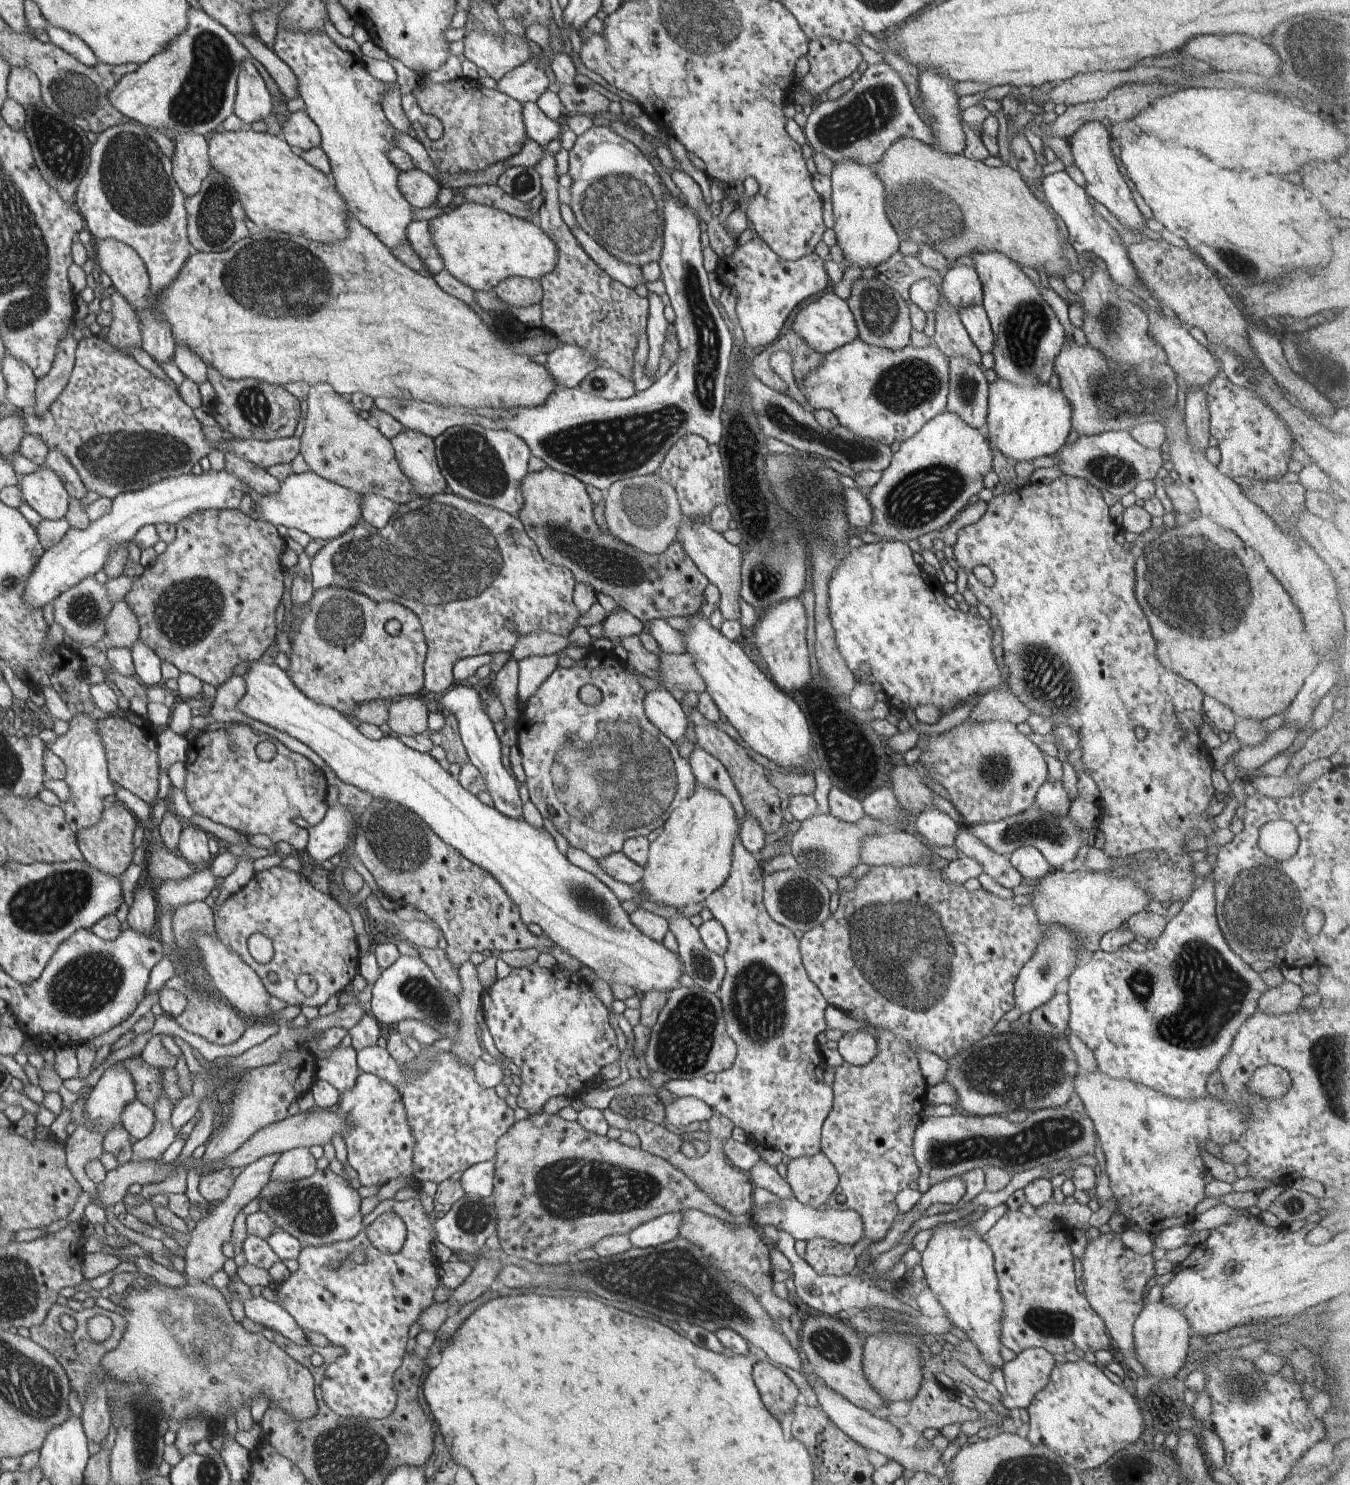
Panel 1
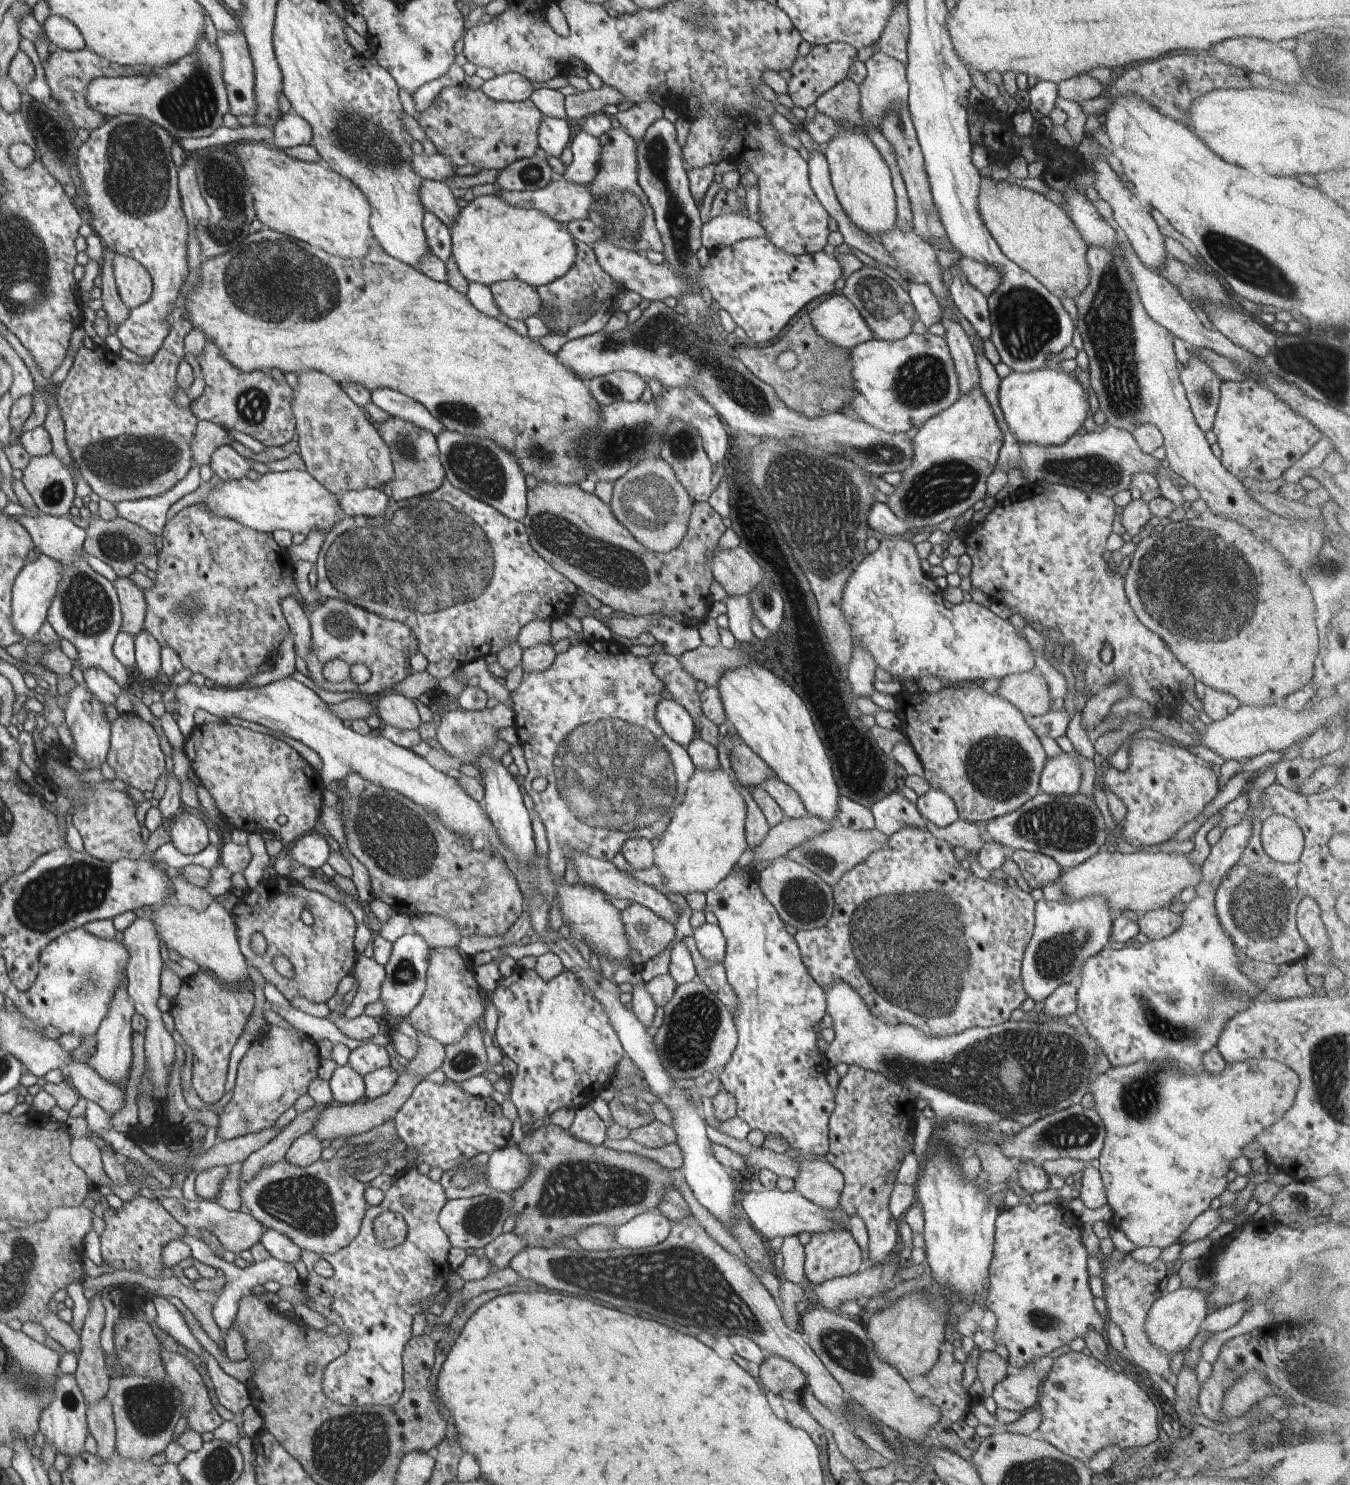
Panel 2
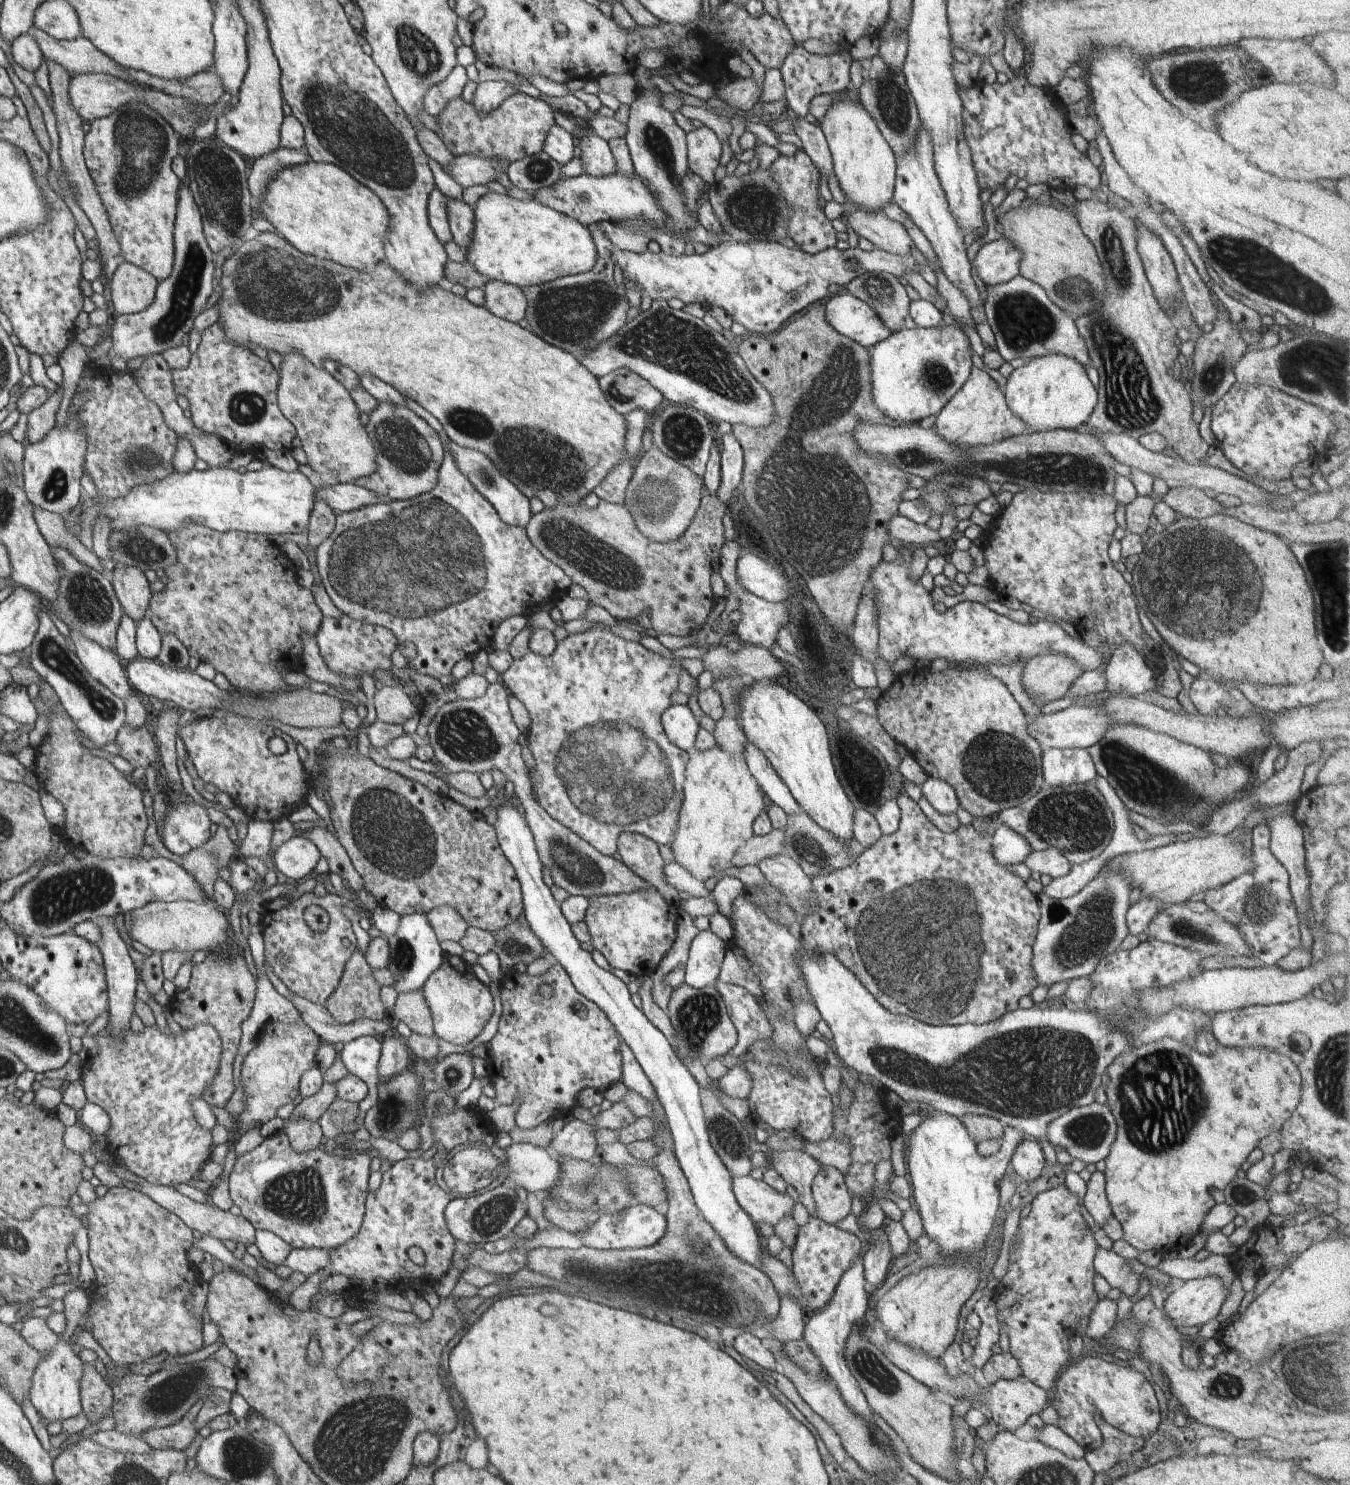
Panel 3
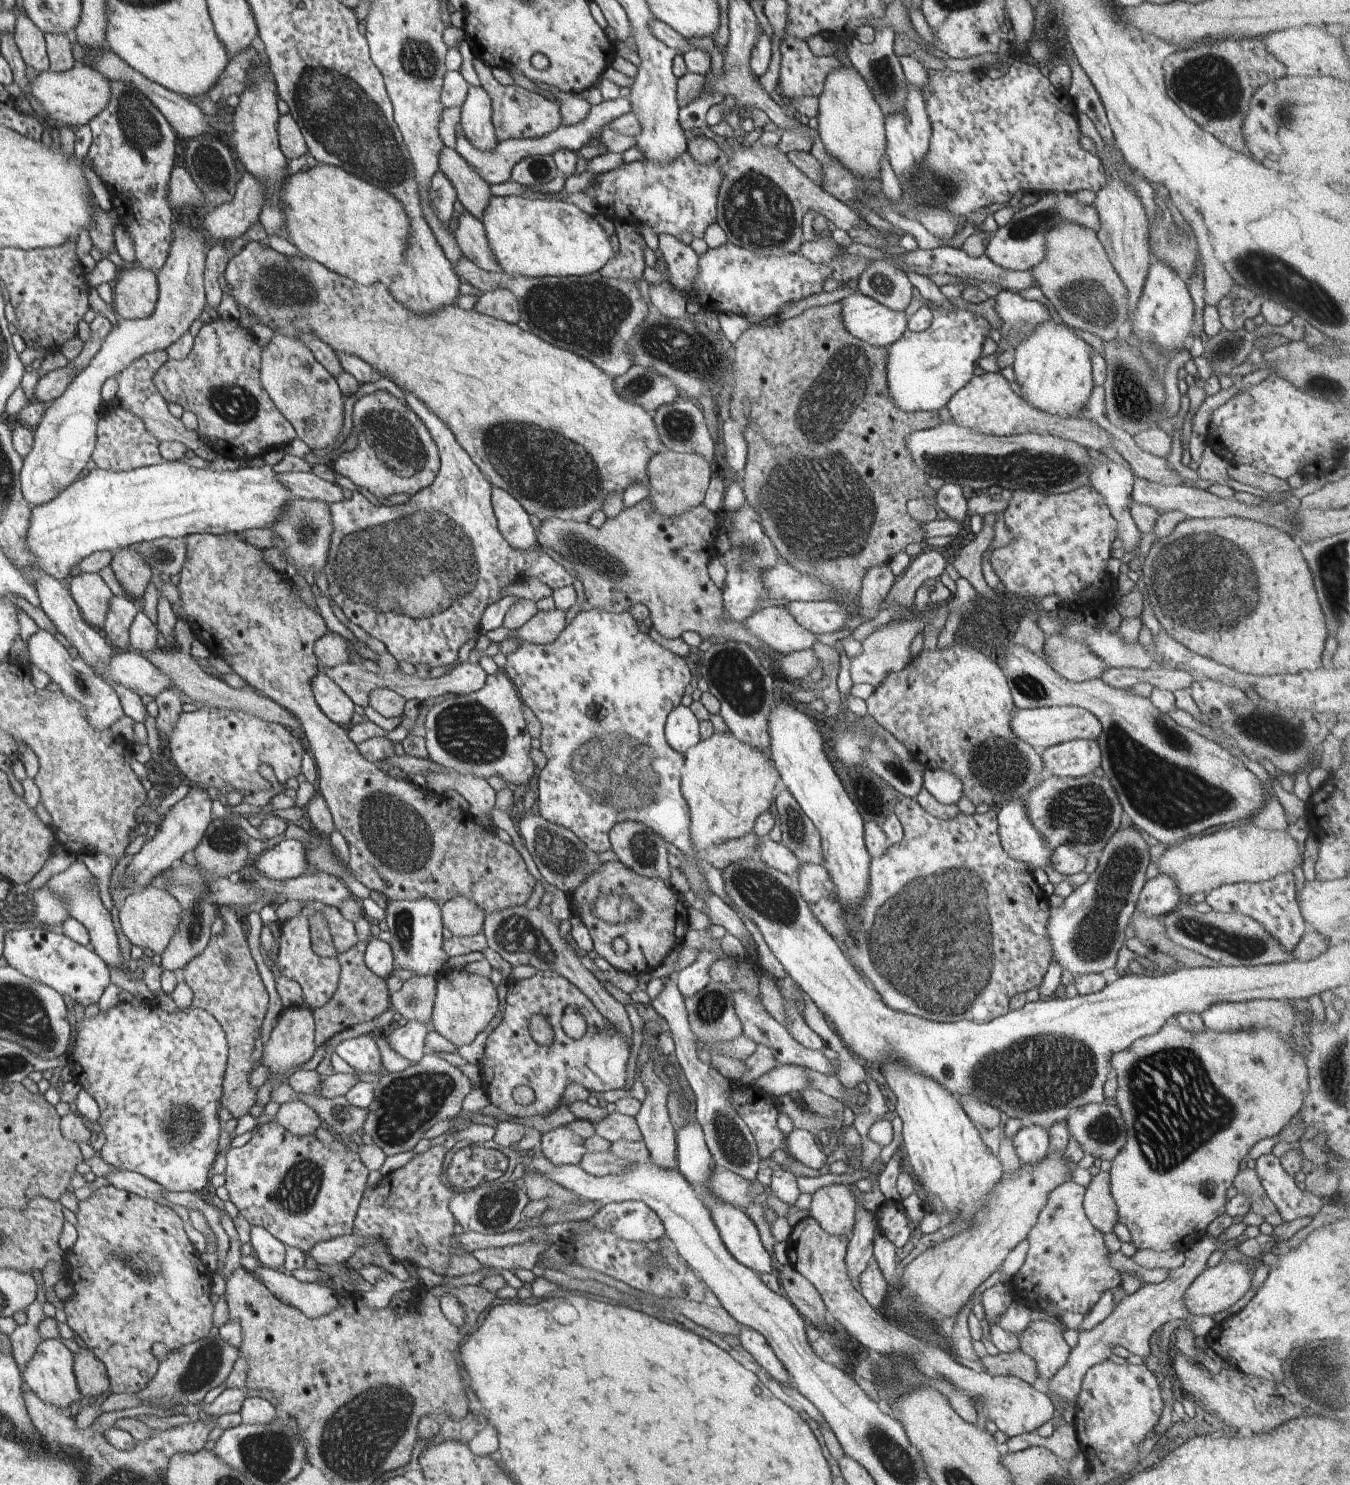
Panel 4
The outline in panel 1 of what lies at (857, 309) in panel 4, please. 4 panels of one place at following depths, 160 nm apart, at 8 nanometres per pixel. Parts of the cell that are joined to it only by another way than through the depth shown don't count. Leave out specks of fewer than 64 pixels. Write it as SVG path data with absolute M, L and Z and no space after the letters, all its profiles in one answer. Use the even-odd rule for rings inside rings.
M824 292L818 300L800 308L792 330L802 336L802 340L819 354L826 355L842 346L854 342L858 335L856 320L848 307L848 302L838 298L833 292Z

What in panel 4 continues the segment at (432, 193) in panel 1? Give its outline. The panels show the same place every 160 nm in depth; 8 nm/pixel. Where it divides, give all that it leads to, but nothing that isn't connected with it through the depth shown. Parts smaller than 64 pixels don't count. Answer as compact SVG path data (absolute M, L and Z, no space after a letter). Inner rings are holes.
M468 210L459 214L457 218L458 228L456 228L453 235L461 250L461 254L465 255L468 260L471 260L482 270L500 273L501 268L488 244L483 221L478 220Z

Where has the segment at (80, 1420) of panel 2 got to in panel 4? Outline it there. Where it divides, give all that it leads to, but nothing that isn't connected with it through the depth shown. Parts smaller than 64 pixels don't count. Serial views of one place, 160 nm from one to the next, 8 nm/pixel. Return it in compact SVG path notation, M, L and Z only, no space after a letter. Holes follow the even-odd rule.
M45 1339L38 1346L34 1357L27 1364L24 1380L44 1402L68 1410L74 1402L84 1401L74 1372L75 1354L60 1339Z

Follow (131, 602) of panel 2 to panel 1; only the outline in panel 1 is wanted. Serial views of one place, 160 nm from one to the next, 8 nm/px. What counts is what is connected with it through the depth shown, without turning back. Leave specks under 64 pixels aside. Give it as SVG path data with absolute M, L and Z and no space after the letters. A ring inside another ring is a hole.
M125 599L113 605L106 618L106 639L108 646L132 649L139 641L141 625L138 616L132 612L130 604Z

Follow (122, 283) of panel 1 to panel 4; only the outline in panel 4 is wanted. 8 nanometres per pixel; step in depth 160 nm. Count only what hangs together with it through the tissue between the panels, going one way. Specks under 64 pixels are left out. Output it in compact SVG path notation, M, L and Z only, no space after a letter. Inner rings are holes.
M138 266L118 271L112 305L122 319L143 319L157 307L160 284L151 270Z

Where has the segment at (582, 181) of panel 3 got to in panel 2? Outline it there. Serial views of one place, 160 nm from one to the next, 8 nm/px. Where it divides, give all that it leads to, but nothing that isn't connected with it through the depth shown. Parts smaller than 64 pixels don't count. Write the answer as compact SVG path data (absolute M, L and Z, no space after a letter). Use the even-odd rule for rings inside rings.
M564 178L535 191L507 191L501 188L495 195L515 207L543 212L562 224L588 219L590 204L593 203L593 196L586 185Z

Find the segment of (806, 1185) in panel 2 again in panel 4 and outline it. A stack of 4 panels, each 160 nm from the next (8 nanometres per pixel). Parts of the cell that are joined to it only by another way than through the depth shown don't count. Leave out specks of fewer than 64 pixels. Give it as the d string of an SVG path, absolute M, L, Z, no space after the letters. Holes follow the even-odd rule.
M844 1184L820 1187L813 1195L809 1215L831 1235L851 1236L856 1219L853 1192Z

